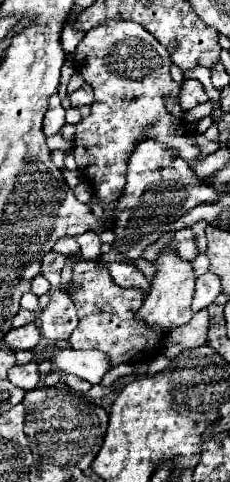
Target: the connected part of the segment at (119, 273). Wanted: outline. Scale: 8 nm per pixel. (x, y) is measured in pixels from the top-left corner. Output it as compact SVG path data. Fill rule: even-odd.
M106 263L106 267L112 271L112 279L120 285L120 287L136 287L136 289L144 289L144 293L148 295L148 287L150 283L146 281L146 277L130 263Z

